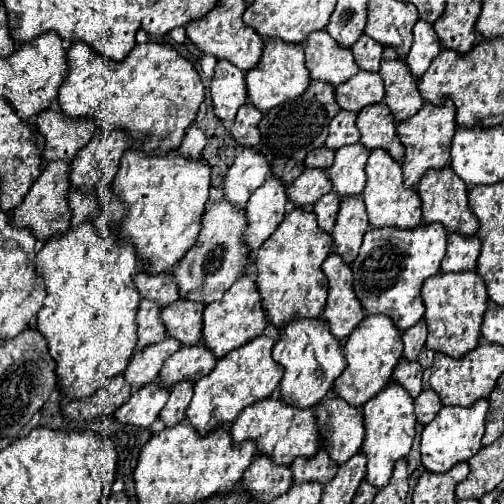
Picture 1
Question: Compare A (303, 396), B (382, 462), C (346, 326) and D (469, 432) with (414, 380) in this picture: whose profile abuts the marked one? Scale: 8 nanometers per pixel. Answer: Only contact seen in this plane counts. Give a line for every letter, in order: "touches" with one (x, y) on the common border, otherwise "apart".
A: apart
B: touches (403, 389)
C: apart
D: apart

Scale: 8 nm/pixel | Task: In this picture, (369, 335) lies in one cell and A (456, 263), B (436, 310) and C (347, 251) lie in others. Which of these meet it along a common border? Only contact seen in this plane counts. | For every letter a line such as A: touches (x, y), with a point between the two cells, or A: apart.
A: apart
B: apart
C: apart

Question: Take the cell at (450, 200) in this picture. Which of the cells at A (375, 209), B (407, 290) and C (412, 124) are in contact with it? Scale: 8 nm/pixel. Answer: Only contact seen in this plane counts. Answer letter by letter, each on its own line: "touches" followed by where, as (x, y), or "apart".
A: touches (420, 206)
B: touches (439, 224)
C: touches (427, 171)

